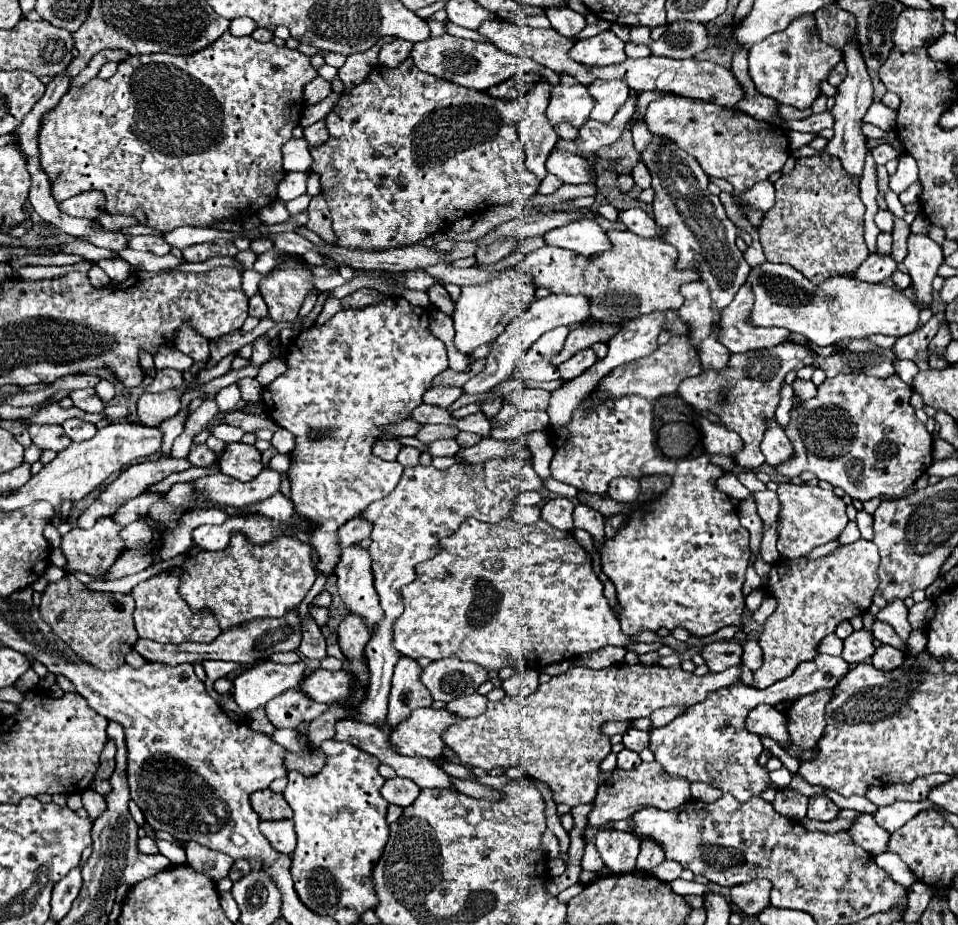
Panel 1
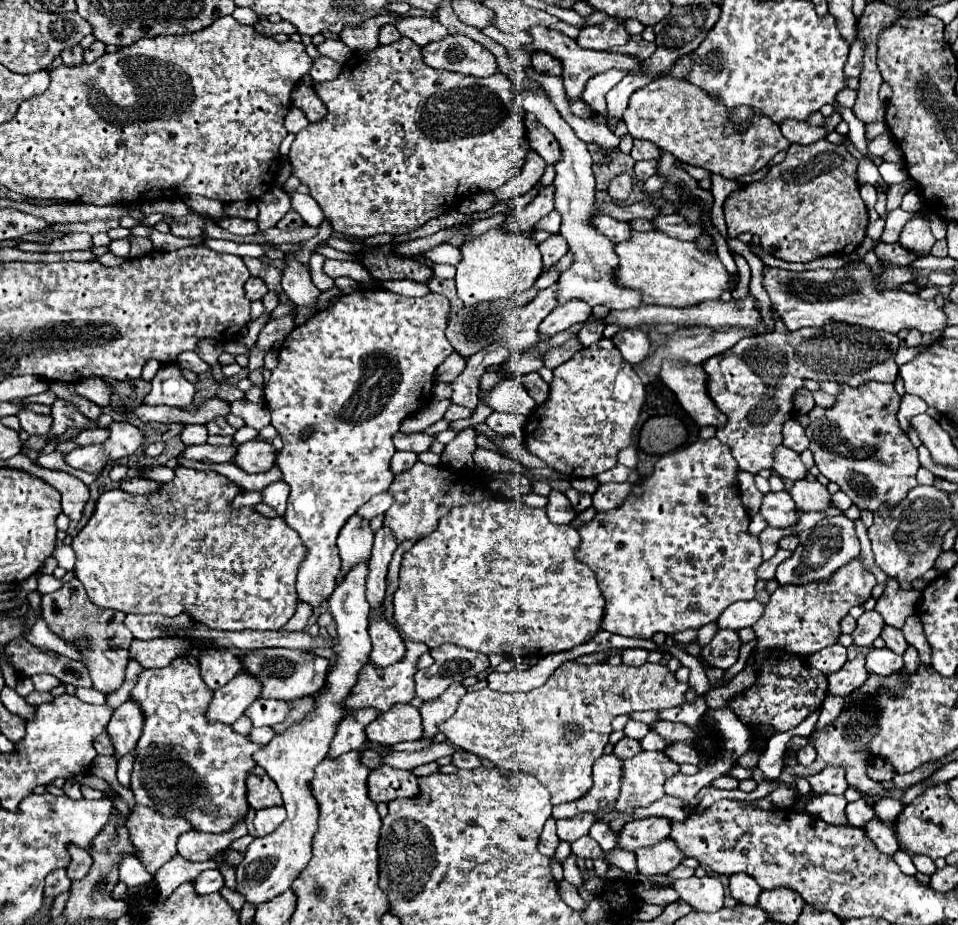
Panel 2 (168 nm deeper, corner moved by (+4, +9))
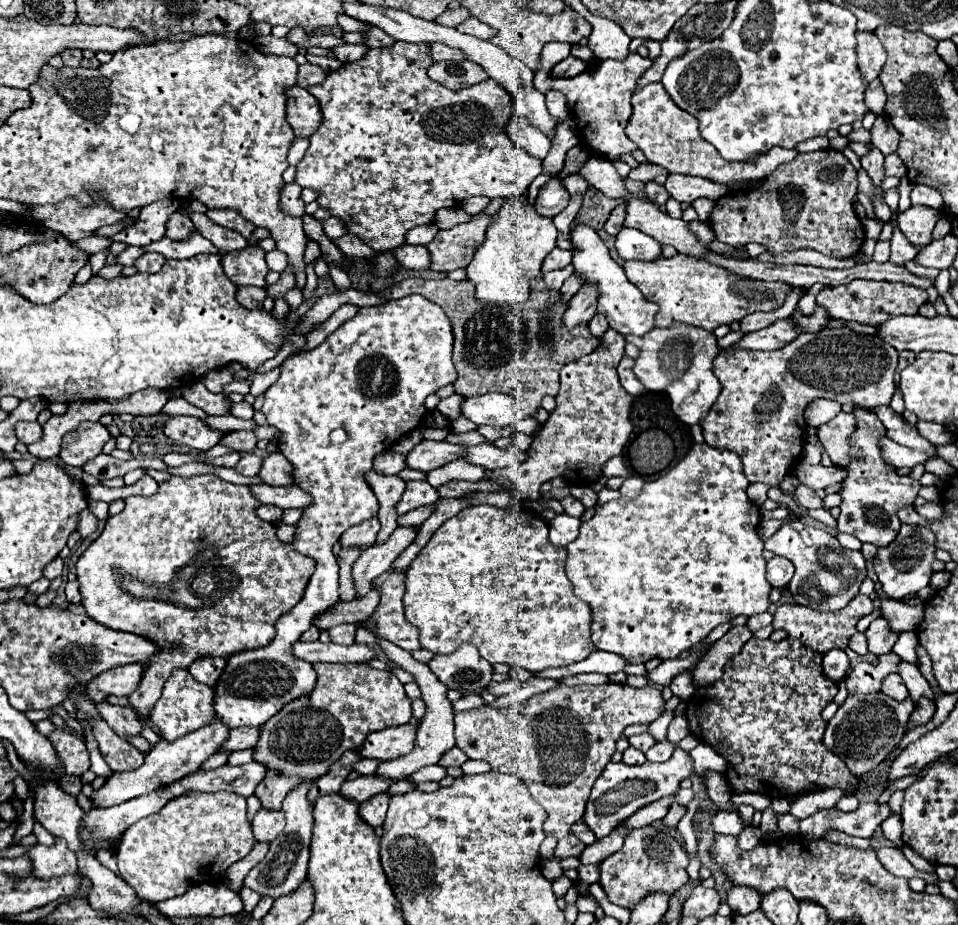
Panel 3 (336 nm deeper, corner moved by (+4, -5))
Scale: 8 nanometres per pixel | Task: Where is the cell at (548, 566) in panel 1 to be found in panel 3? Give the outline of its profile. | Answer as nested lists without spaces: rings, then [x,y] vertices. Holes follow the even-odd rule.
[[[468,506],[454,518],[446,520],[430,538],[430,542],[420,550],[420,554],[414,558],[414,562],[406,570],[406,594],[404,594],[404,616],[410,624],[414,624],[420,632],[420,648],[430,650],[432,654],[452,654],[458,646],[464,642],[472,642],[480,656],[486,658],[490,664],[504,662],[508,666],[522,666],[530,672],[540,672],[550,666],[568,666],[578,660],[584,660],[594,652],[594,644],[590,640],[590,620],[592,620],[592,610],[588,604],[578,600],[574,596],[574,584],[566,576],[566,558],[568,552],[566,548],[554,546],[548,540],[548,524],[542,520],[540,514],[534,510],[528,510],[524,506],[510,506],[510,508],[496,508],[496,506]]]

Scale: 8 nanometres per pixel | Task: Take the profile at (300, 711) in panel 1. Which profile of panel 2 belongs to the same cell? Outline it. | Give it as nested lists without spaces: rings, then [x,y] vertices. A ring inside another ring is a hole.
[[[256,700],[248,706],[246,716],[250,718],[252,726],[274,726],[282,722],[288,716],[288,710],[292,708],[290,702],[280,700]]]

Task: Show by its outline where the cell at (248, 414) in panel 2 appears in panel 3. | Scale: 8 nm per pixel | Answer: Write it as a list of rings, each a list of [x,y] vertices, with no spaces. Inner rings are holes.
[[[240,402],[240,404],[232,404],[230,414],[234,414],[236,418],[244,418],[244,420],[252,420],[254,408],[248,402]]]

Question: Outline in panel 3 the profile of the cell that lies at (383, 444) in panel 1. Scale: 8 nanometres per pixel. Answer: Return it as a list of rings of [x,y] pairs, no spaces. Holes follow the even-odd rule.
[[[424,440],[406,456],[406,468],[430,472],[438,466],[444,466],[450,460],[464,458],[464,448],[450,444],[446,440]]]

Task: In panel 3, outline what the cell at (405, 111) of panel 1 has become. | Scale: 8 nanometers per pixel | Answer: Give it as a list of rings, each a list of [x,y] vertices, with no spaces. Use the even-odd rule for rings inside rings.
[[[396,42],[392,48],[368,48],[364,58],[356,62],[346,62],[342,64],[340,72],[330,72],[328,78],[318,84],[310,86],[308,92],[318,100],[324,122],[320,128],[310,136],[310,148],[306,150],[304,158],[296,164],[296,184],[302,188],[310,188],[318,192],[316,202],[320,208],[326,208],[330,216],[338,218],[344,222],[348,234],[358,236],[366,246],[370,246],[376,252],[386,252],[392,248],[398,248],[406,242],[406,232],[414,226],[422,224],[432,224],[434,216],[440,208],[452,208],[452,206],[462,206],[462,202],[470,196],[486,196],[486,198],[512,198],[516,194],[522,194],[528,190],[532,180],[542,174],[542,162],[530,156],[526,150],[516,146],[512,138],[508,136],[508,120],[512,118],[512,98],[508,92],[504,92],[494,80],[486,80],[474,86],[468,86],[464,90],[448,90],[442,84],[436,84],[428,78],[428,68],[432,60],[428,60],[428,44],[408,44],[408,42]]]

